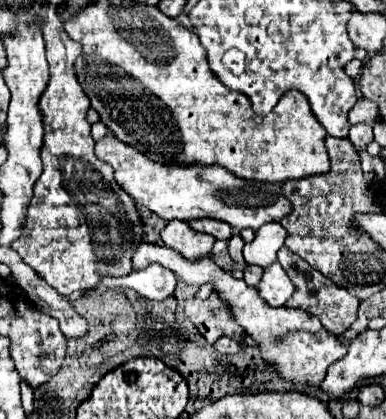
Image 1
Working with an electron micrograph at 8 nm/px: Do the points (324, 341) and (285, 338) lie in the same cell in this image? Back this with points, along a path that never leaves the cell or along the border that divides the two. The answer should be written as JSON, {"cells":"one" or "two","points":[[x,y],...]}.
{"cells":"one","points":[[312,353]]}

